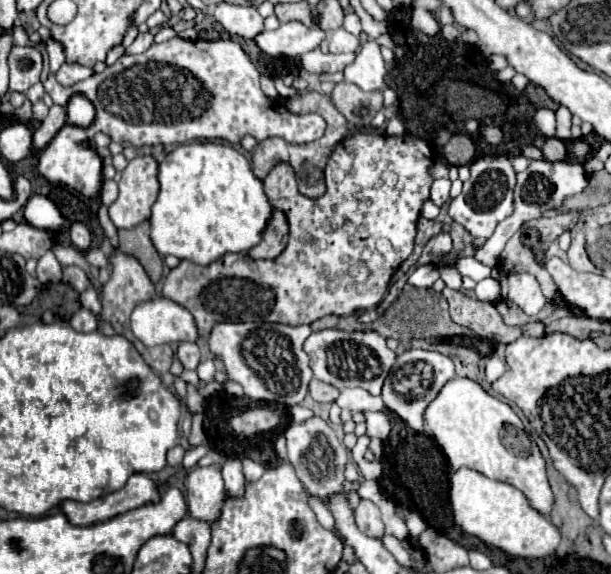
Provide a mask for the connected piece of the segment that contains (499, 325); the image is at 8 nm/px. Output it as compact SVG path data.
M444 288L442 294L450 304L452 320L460 326L474 330L480 338L492 340L497 344L510 344L524 334L522 328L506 326L490 302L480 302L460 290L450 288Z

